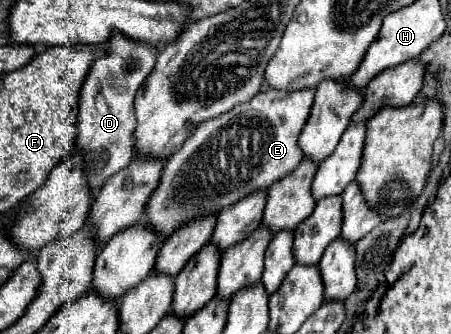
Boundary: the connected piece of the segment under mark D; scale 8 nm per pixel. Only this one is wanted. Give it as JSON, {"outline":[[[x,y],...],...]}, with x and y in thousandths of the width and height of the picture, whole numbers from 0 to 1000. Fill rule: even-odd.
{"outline":[[[246,108],[237,126],[237,168],[211,180],[175,287],[175,371],[171,443],[188,461],[188,521],[202,569],[220,575],[237,533],[277,503],[299,461],[299,341],[295,293],[348,186],[348,144],[335,132],[299,132],[273,108]],[[282,180],[299,180],[299,204],[282,204]]]}

